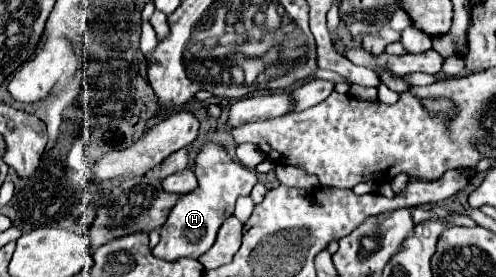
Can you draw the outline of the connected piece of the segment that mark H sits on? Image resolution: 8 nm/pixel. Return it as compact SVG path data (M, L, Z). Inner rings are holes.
M207 144L195 158L195 176L199 178L197 190L185 194L171 210L167 222L161 226L161 240L153 248L153 254L163 260L177 260L177 258L199 258L207 252L221 228L223 220L233 212L235 200L243 194L249 194L257 182L255 172L241 166L233 160L219 144Z

